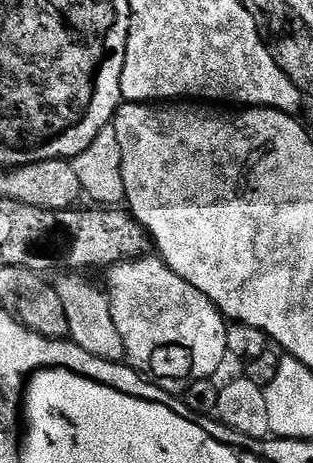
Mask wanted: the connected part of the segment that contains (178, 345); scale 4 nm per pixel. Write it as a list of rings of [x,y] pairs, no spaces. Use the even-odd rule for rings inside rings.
[[[145,255],[138,261],[121,261],[119,265],[109,265],[106,276],[106,296],[114,315],[114,327],[118,327],[127,360],[137,373],[156,383],[206,381],[217,376],[215,373],[219,371],[224,357],[229,356],[226,347],[228,325],[224,314],[216,308],[214,302],[206,299],[206,295],[202,295],[202,291],[190,287],[186,279],[178,276],[156,255]]]

